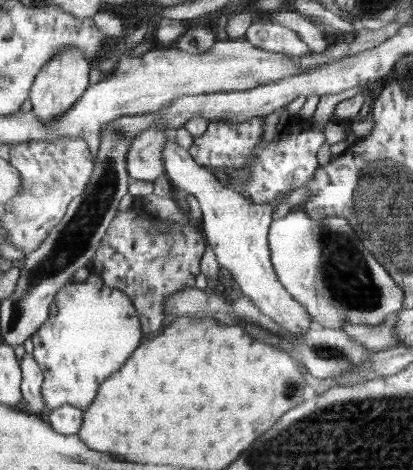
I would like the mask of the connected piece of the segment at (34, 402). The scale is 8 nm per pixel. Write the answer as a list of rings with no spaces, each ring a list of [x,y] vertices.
[[[33,353],[25,354],[21,360],[22,373],[24,374],[22,380],[22,392],[24,393],[24,402],[22,407],[28,413],[41,416],[47,413],[46,403],[43,397],[42,385],[44,384],[44,369],[39,365]]]

